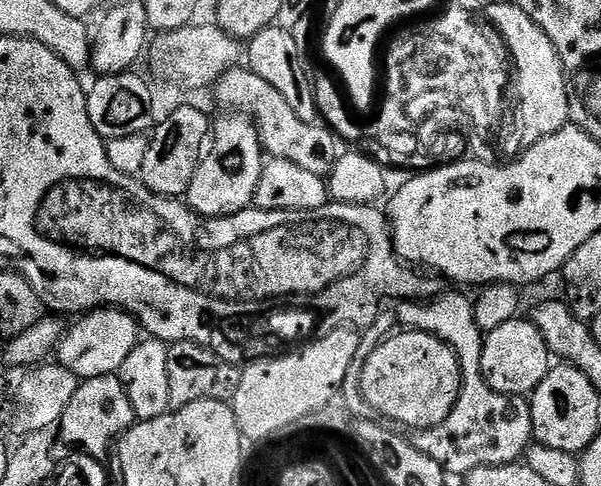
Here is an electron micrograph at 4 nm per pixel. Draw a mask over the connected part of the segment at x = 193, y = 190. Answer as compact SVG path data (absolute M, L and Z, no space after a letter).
M223 113L226 114L219 121L213 122L208 152L199 161L190 190L185 195L190 208L199 217L227 217L251 208L254 205L256 183L260 183L264 150L257 125L244 113Z

